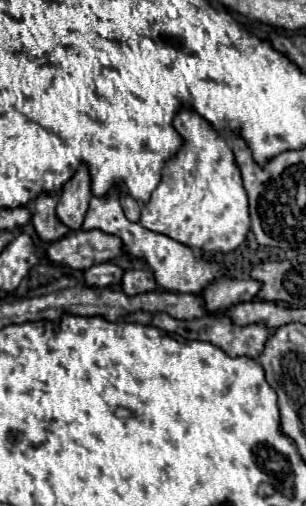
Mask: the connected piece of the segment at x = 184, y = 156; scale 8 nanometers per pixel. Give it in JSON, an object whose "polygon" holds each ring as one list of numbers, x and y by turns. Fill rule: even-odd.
{"polygon":[[179,110,179,114,173,120,173,126,185,138,185,144,165,164,163,180,153,190,151,200,147,204,143,204,139,224,155,234,165,234,165,236,189,246,189,248,197,248,203,252,229,254,229,252,237,250,247,240,247,232,251,230,247,192,243,188,239,168,235,166,233,152,227,146,225,138,219,132,215,132,207,120,203,120,199,114,195,114,191,110]]}

